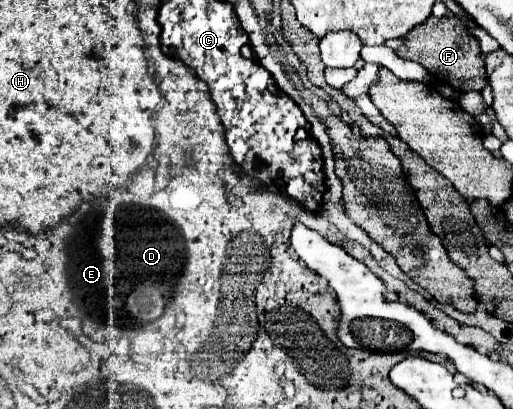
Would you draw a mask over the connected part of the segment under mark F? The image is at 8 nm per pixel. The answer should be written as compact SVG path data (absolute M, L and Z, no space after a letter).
M457 16L427 18L427 22L423 22L423 26L415 26L415 30L411 30L411 34L407 34L407 38L403 38L403 46L397 48L395 54L405 60L419 62L423 68L429 70L429 74L433 78L437 78L439 82L443 82L459 92L481 90L487 82L479 42L475 36L467 34L465 24Z

